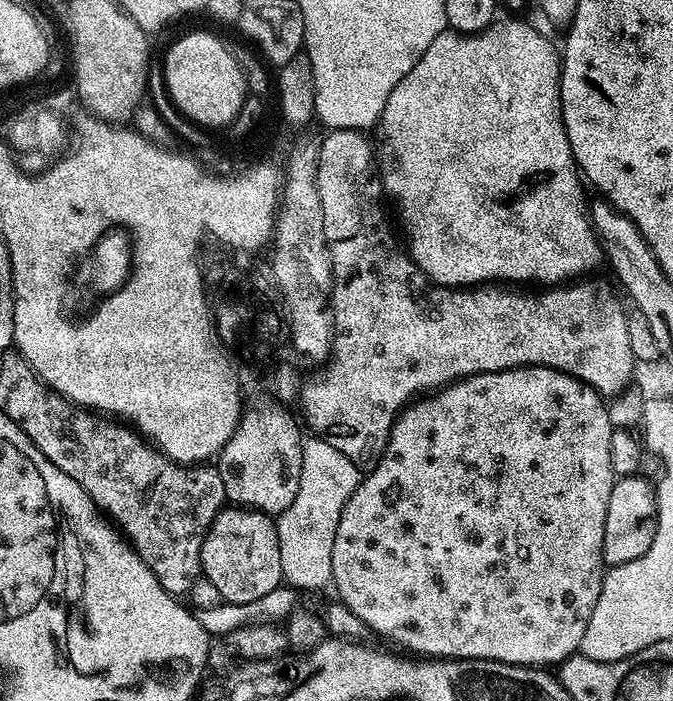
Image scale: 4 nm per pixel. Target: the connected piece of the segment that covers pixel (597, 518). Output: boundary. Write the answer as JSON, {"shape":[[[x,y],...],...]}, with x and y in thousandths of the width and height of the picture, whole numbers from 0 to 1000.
{"shape":[[[792,519],[777,525],[753,525],[738,531],[718,531],[709,536],[688,538],[664,551],[608,575],[600,586],[582,603],[582,618],[577,626],[574,642],[556,665],[553,673],[536,683],[535,692],[520,705],[514,722],[508,728],[508,739],[502,739],[502,762],[496,762],[496,790],[493,792],[492,832],[499,833],[504,860],[513,862],[520,872],[541,889],[542,897],[560,902],[612,933],[623,933],[630,939],[670,939],[673,942],[738,942],[753,947],[776,947],[780,950],[822,950],[831,949],[860,926],[865,904],[871,904],[871,893],[877,887],[877,876],[883,876],[883,859],[889,859],[889,847],[895,842],[895,827],[900,815],[896,779],[897,757],[900,756],[900,733],[906,722],[906,699],[918,680],[908,665],[908,622],[912,606],[903,595],[902,575],[890,559],[869,542],[850,536],[845,531],[832,531],[828,525],[811,525],[807,519]]]}

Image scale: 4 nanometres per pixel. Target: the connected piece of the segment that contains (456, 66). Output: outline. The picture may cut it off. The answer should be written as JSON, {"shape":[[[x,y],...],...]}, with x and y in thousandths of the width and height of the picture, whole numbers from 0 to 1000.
{"shape":[[[738,27],[725,36],[715,46],[673,46],[661,43],[657,49],[651,49],[651,54],[645,54],[645,60],[639,60],[639,66],[633,66],[633,77],[627,77],[627,83],[621,83],[621,88],[615,88],[615,100],[609,100],[609,106],[603,106],[603,111],[597,111],[597,117],[591,117],[591,123],[585,123],[585,128],[579,128],[579,140],[574,140],[574,151],[568,157],[562,173],[562,184],[565,183],[565,194],[571,201],[562,205],[562,250],[568,258],[569,272],[574,280],[588,290],[588,302],[594,307],[594,320],[600,324],[600,331],[606,335],[606,348],[603,347],[603,358],[612,367],[612,372],[624,381],[624,384],[636,392],[636,398],[649,408],[663,411],[688,411],[697,408],[719,408],[727,402],[749,402],[743,399],[768,399],[773,405],[785,405],[792,399],[796,405],[808,405],[802,408],[832,408],[840,402],[854,401],[866,388],[880,388],[886,381],[895,377],[895,352],[892,350],[892,338],[886,334],[886,327],[880,322],[880,311],[877,307],[875,287],[868,287],[869,258],[865,255],[865,247],[856,237],[856,227],[850,218],[847,208],[847,197],[841,191],[841,180],[838,178],[838,164],[832,155],[832,87],[834,76],[801,46],[796,40],[789,40],[779,29],[747,29]]]}

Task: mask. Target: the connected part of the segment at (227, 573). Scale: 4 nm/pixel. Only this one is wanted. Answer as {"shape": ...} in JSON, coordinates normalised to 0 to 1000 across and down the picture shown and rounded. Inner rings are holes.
{"shape":[[[361,722],[328,725],[303,765],[297,813],[302,826],[318,830],[318,837],[324,840],[328,857],[334,862],[377,859],[377,853],[389,853],[395,847],[401,847],[401,842],[418,837],[422,820],[419,819],[419,790],[413,785],[410,742],[400,732],[382,730],[379,725]]]}

